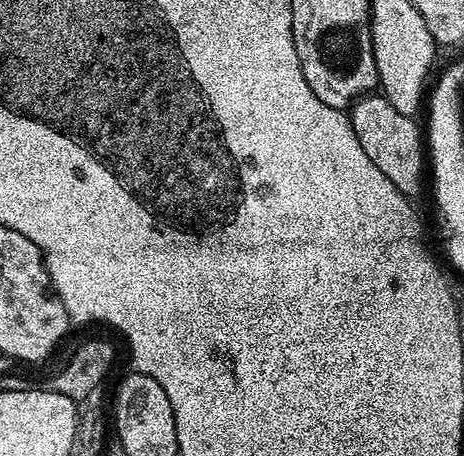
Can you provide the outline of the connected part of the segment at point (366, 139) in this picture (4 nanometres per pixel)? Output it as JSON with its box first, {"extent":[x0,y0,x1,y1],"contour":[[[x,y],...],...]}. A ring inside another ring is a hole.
{"extent":[350,94,426,198],"contour":[[[382,94],[360,97],[350,109],[350,119],[354,134],[358,138],[358,142],[362,142],[362,150],[366,150],[370,162],[374,162],[374,166],[378,166],[378,170],[382,170],[382,174],[386,174],[386,178],[390,178],[390,182],[394,182],[394,186],[398,186],[398,190],[403,196],[416,198],[424,180],[426,184],[426,140],[422,135],[421,125],[419,128],[415,124],[417,121],[411,116],[398,114],[398,110],[394,110],[394,106],[390,106],[390,102]]]}

